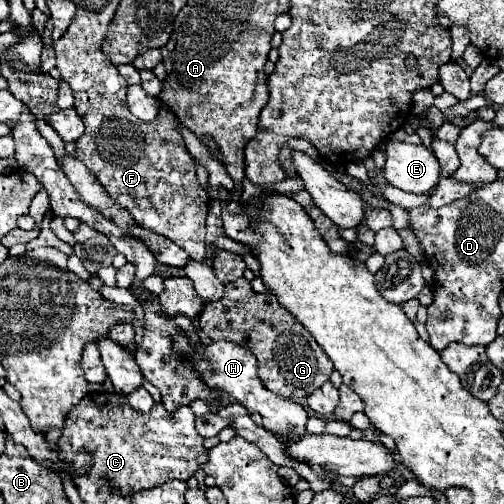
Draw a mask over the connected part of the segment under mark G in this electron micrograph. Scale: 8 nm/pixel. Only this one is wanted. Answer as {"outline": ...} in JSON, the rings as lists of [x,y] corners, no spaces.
{"outline":[[[244,277],[227,284],[225,296],[219,302],[205,304],[203,312],[199,314],[199,330],[213,342],[227,340],[227,342],[241,344],[243,348],[253,352],[253,356],[257,358],[257,364],[259,364],[259,380],[263,380],[267,390],[271,390],[277,396],[283,396],[287,400],[295,400],[295,402],[303,400],[305,396],[315,392],[321,384],[325,384],[333,372],[333,364],[327,358],[327,354],[319,348],[319,344],[313,340],[313,336],[295,320],[295,316],[291,316],[291,312],[287,312],[277,302],[277,296],[271,292],[263,292],[263,294],[255,292],[249,280]]]}

